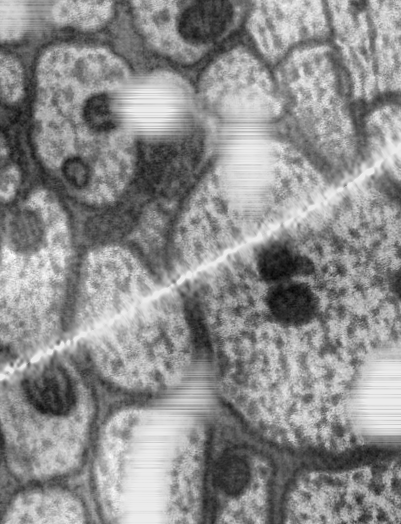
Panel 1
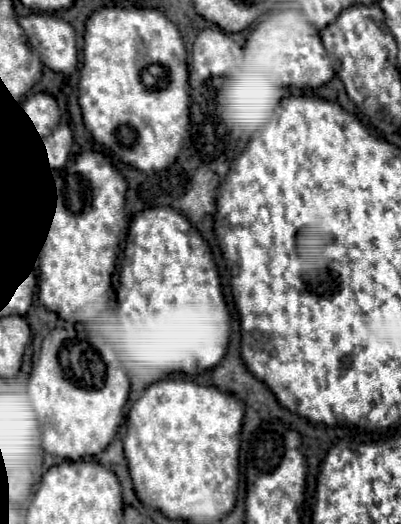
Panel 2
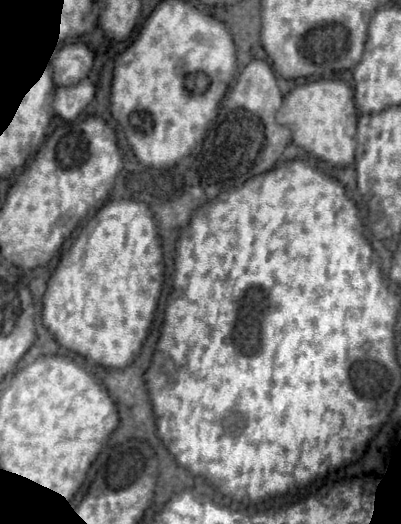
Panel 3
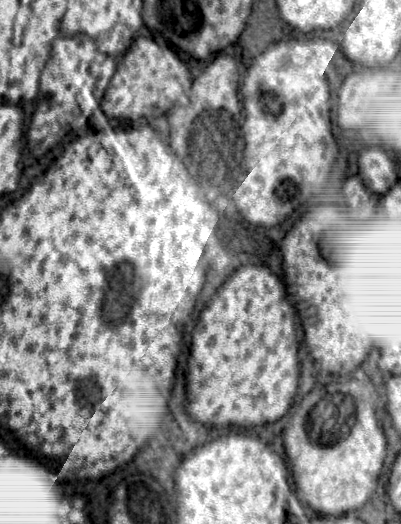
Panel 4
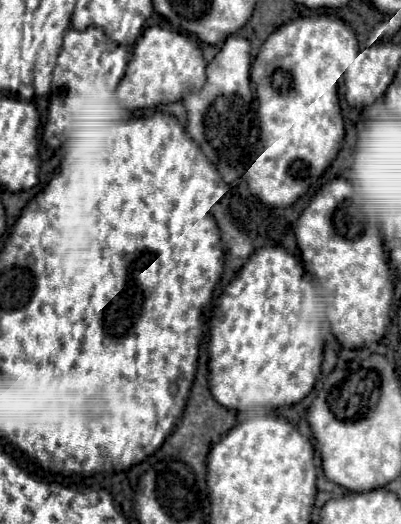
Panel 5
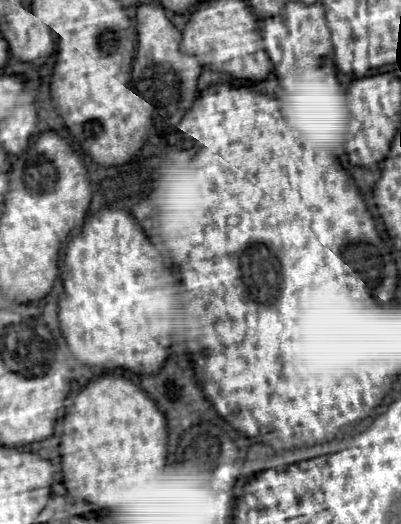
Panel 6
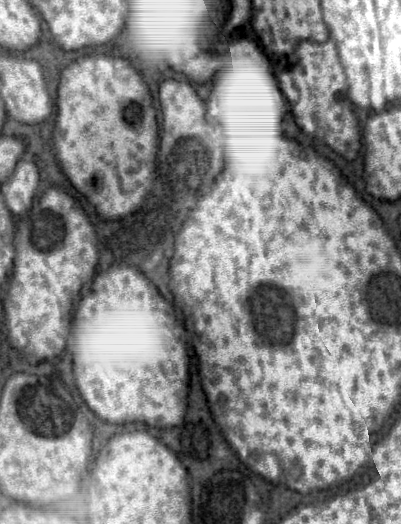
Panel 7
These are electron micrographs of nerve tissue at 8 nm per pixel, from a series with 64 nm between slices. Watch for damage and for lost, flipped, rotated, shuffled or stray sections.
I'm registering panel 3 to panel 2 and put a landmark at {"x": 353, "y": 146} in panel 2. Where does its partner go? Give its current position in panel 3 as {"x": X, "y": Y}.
{"x": 339, "y": 234}

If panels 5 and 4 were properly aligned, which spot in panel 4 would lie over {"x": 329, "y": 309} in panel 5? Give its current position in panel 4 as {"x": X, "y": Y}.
{"x": 309, "y": 331}

